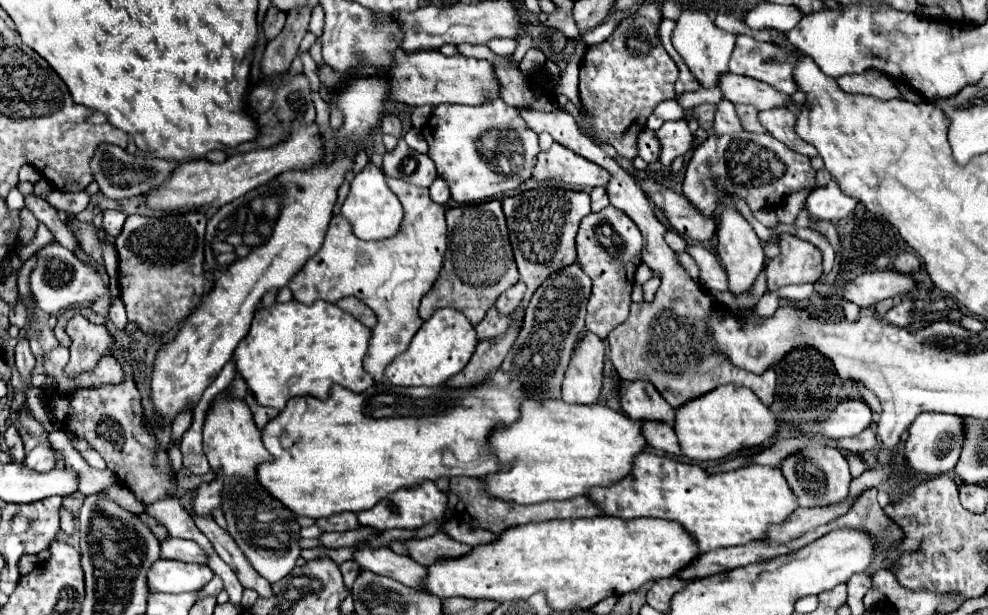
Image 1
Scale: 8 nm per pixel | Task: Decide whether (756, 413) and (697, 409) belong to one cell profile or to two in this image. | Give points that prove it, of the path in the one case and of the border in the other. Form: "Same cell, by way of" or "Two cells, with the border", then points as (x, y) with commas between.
Same cell, by way of (733, 398), (696, 404)

